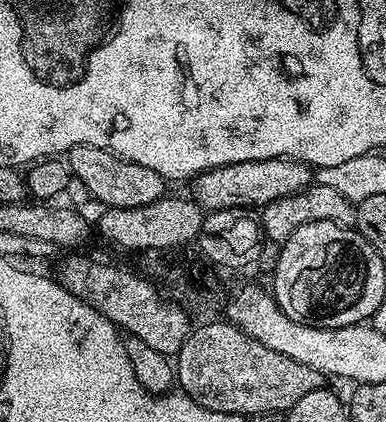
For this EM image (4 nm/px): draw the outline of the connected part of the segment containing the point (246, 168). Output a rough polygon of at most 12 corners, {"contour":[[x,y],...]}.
{"contour":[[301,160],[236,162],[193,177],[206,212],[261,210],[303,192]]}

